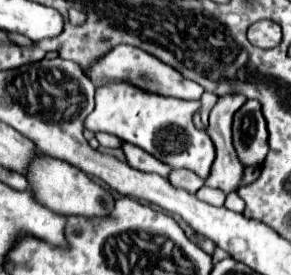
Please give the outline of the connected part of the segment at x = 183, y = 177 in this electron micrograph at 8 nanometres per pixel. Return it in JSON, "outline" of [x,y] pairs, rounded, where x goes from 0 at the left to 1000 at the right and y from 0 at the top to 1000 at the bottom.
{"outline":[[[639,611],[598,618],[598,625],[577,640],[577,655],[584,655],[598,676],[632,684],[632,691],[646,691],[646,698],[674,698],[674,691],[687,691],[687,684],[701,676],[701,655],[680,647],[680,633],[660,633],[660,618],[639,618]]]}

